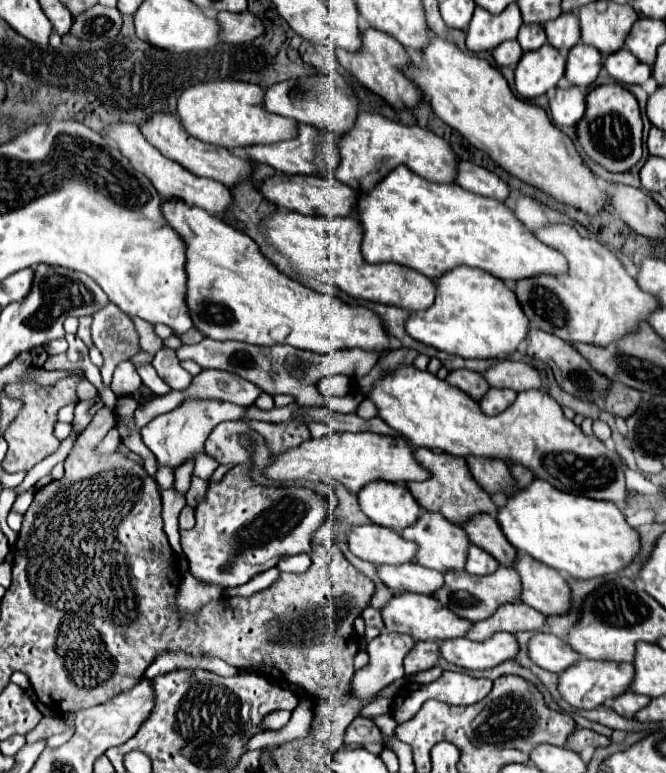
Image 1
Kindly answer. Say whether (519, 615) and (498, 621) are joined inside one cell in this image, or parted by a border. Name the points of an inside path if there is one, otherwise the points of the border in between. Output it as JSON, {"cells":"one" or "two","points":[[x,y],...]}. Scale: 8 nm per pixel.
{"cells":"one","points":[[505,615]]}

